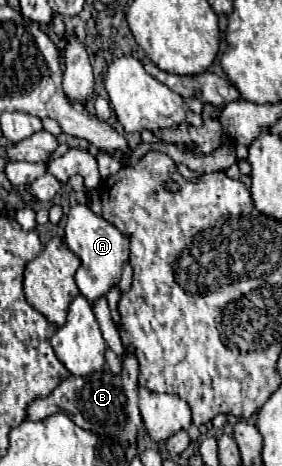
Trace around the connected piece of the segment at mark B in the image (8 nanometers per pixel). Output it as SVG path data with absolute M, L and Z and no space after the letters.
M134 356L124 358L120 374L92 372L84 378L70 376L50 396L46 396L42 400L34 400L34 404L30 404L28 420L44 420L56 412L66 412L72 416L72 420L80 428L90 430L98 436L110 434L110 428L112 428L112 440L118 440L124 448L134 446L138 442L138 436L142 430L142 416L138 410L138 380L136 378L138 378L138 362L134 360Z

